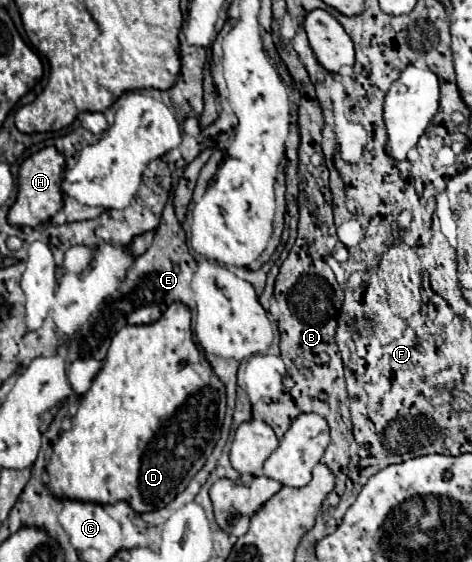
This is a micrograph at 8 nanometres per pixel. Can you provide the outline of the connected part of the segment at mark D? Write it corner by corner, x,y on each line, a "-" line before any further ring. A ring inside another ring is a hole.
171,303
159,321
149,323
149,325
125,325
113,337
111,347
109,347
109,353
107,353
107,357
103,361
101,371
97,373
91,389
79,401
77,413
71,419
71,423
73,423
71,431
61,433
59,439
57,439
57,443
53,445
53,453
51,453
49,467
47,467
49,489
57,497
79,499
79,501
95,501
95,503
101,503
101,505
117,503
117,501
127,501
137,513
161,509
167,503
171,503
189,485
189,481
195,477
195,473
205,465
207,457
211,455
211,451
213,451
213,447
215,447
215,443
219,439
219,429
221,429
223,417
225,417
225,385
215,375
213,367
209,365
209,361
205,359
205,355
197,349
197,345
193,341
193,333
191,333
191,311
189,311
189,307
183,305
183,303

